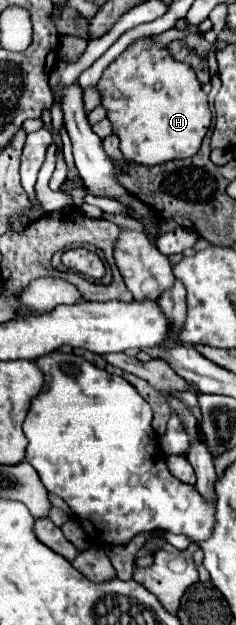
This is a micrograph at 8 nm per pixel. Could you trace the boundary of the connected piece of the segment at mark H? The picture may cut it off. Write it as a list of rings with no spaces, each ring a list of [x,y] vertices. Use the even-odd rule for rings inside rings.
[[[151,36],[139,38],[127,46],[127,50],[117,56],[103,72],[99,84],[101,106],[107,110],[107,118],[111,120],[115,136],[121,140],[119,150],[123,158],[139,166],[157,166],[169,160],[191,158],[199,150],[209,126],[211,126],[211,112],[207,94],[201,90],[201,84],[189,64],[177,62],[169,54],[169,46],[159,46],[151,40]]]

